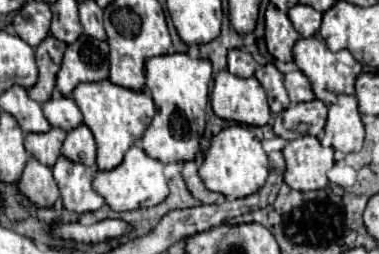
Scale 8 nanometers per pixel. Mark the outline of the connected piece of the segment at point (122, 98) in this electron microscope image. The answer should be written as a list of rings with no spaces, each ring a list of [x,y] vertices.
[[[102,79],[96,83],[78,83],[72,97],[84,115],[84,123],[94,133],[98,145],[98,169],[114,169],[122,161],[128,147],[142,137],[142,131],[146,129],[156,111],[148,91],[126,89],[114,85],[110,79]]]

